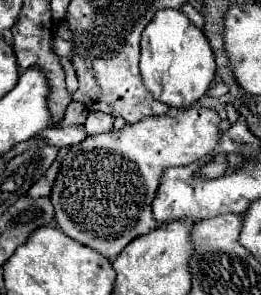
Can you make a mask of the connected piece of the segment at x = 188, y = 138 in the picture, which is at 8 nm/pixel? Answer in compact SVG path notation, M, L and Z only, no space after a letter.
M199 105L173 115L143 119L109 133L89 135L79 145L73 145L55 179L51 199L57 225L63 233L107 259L117 257L137 235L145 235L157 227L149 203L157 191L161 171L211 155L219 141L219 115Z

